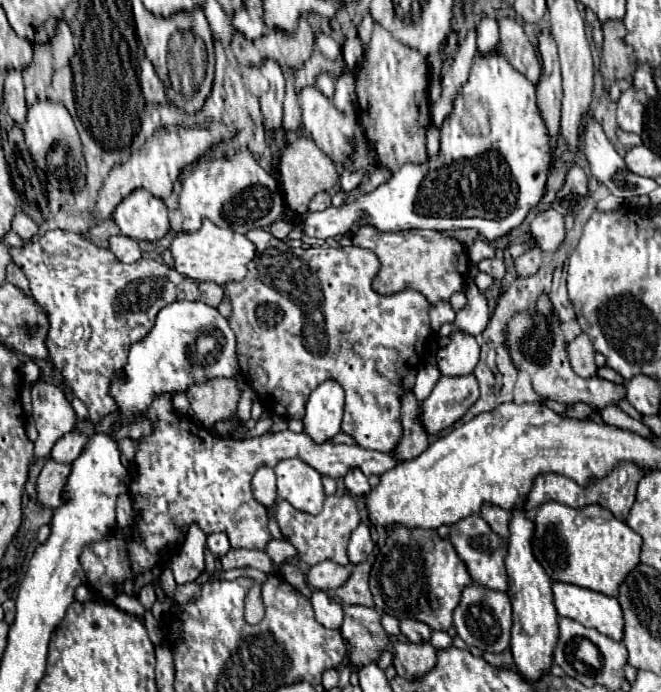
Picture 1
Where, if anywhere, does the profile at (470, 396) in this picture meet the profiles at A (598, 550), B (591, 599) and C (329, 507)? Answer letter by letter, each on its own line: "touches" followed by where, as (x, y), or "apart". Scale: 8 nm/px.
A: apart
B: apart
C: apart

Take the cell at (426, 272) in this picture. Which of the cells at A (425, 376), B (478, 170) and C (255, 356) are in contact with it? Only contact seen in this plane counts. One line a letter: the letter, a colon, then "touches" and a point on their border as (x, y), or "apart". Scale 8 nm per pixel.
A: apart
B: touches (385, 231)
C: touches (377, 275)

